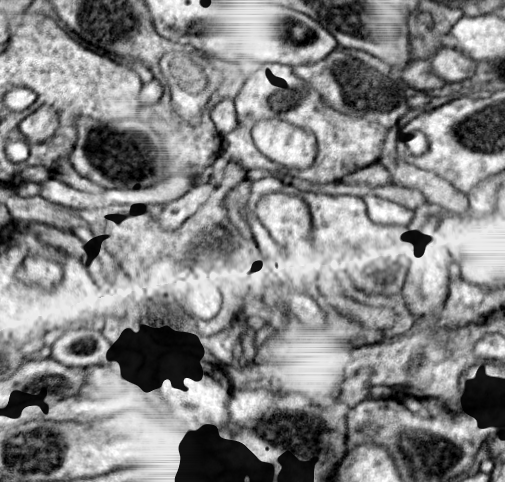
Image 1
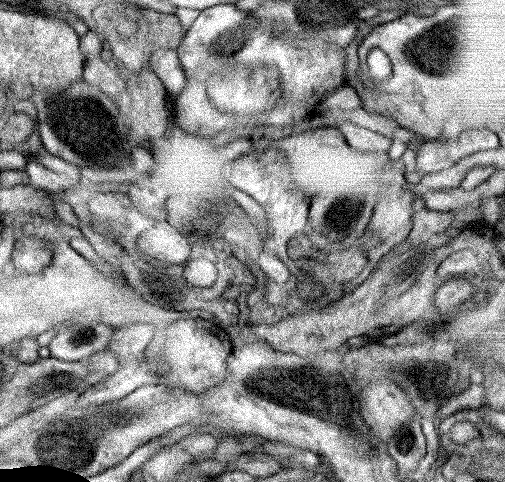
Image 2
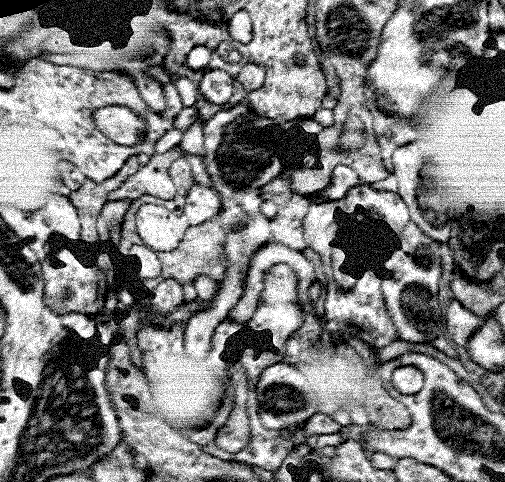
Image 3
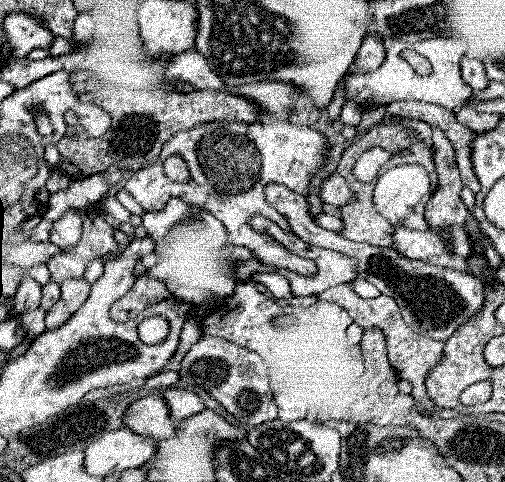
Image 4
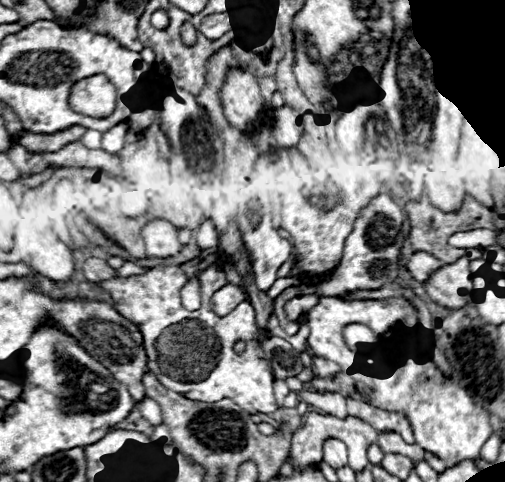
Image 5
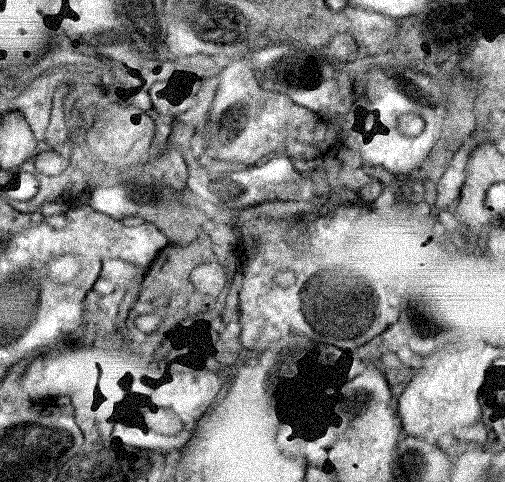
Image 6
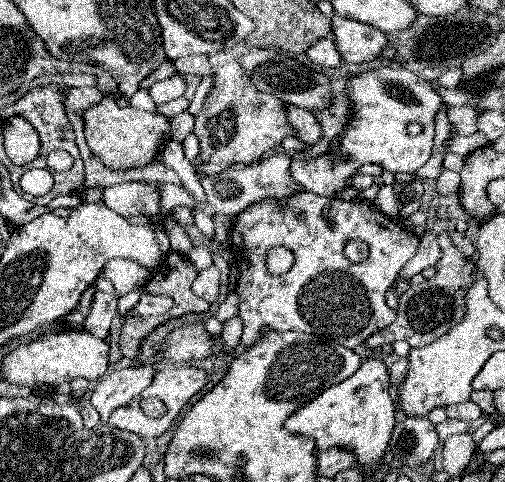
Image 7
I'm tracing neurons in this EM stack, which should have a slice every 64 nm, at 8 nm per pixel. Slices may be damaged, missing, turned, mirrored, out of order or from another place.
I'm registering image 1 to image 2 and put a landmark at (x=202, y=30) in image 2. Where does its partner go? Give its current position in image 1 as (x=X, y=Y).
(x=259, y=83)

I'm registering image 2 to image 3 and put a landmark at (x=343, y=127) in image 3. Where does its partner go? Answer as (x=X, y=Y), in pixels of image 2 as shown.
(x=111, y=30)

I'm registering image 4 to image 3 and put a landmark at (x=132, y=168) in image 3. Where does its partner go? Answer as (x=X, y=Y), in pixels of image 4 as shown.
(x=467, y=184)

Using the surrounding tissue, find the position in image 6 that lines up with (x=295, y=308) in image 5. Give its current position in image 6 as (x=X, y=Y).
(x=354, y=169)

